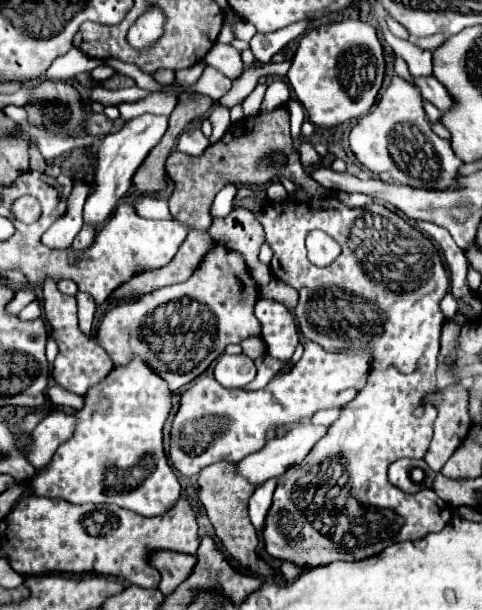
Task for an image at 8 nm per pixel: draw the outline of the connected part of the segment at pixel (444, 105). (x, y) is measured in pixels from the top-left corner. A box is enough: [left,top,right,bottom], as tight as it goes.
[413,77,453,111]

